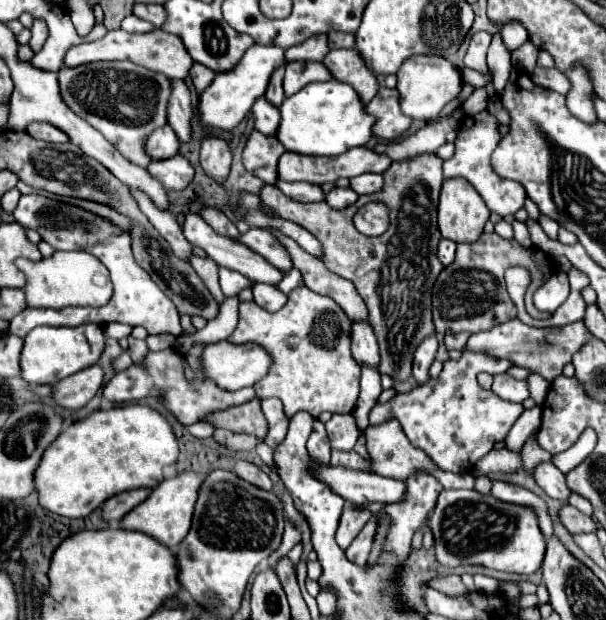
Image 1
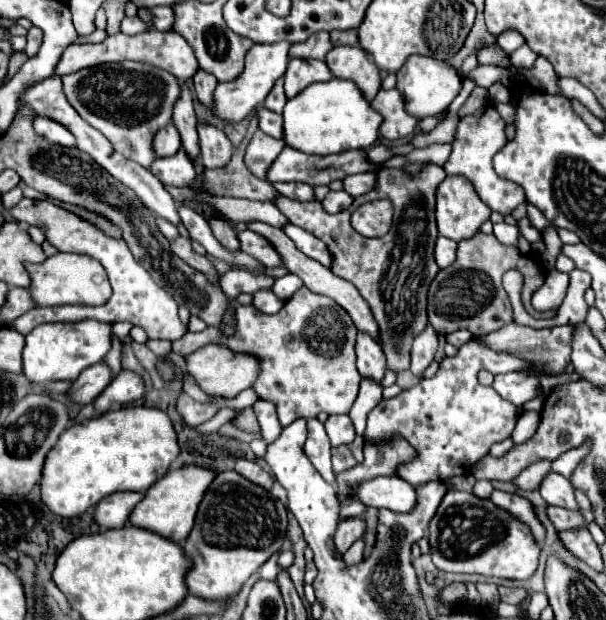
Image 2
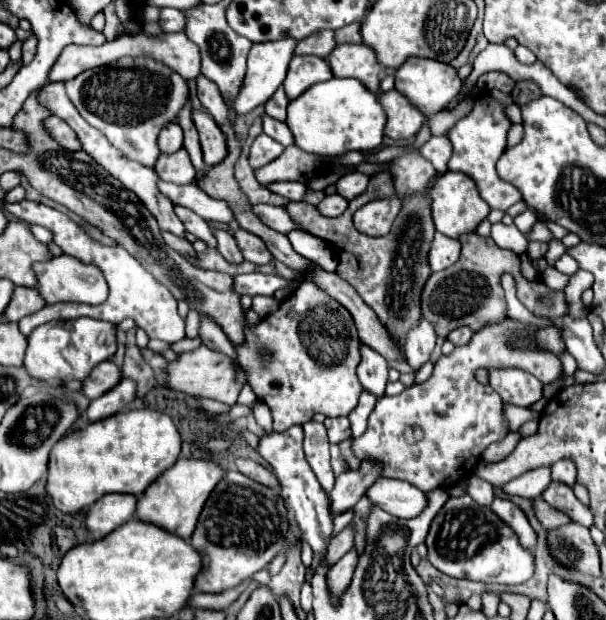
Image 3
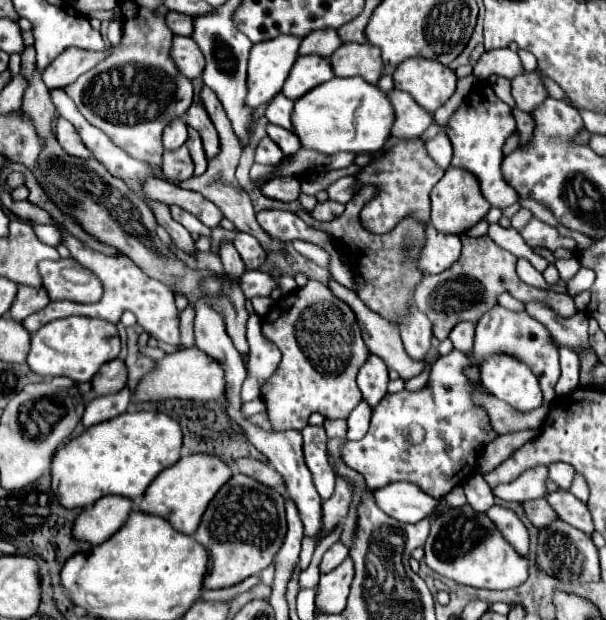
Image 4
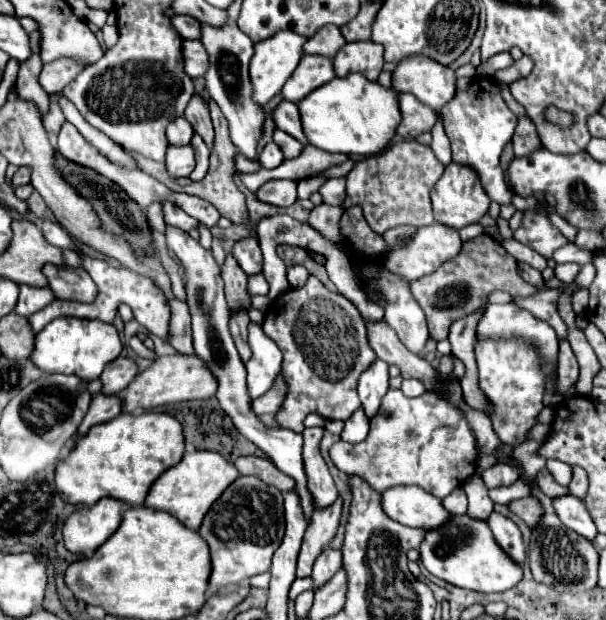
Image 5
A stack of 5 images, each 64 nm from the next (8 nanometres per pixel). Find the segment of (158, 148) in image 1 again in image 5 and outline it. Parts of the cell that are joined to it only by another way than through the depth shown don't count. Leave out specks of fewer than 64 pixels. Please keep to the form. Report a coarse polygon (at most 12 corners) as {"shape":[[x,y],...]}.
{"shape":[[184,118],[166,128],[170,146],[188,144],[194,130]]}

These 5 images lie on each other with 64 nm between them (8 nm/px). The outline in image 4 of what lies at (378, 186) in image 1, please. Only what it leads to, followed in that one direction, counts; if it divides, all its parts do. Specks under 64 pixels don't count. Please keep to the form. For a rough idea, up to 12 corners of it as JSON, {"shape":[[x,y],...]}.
{"shape":[[344,176],[328,188],[330,200],[348,204],[356,194],[356,176]]}

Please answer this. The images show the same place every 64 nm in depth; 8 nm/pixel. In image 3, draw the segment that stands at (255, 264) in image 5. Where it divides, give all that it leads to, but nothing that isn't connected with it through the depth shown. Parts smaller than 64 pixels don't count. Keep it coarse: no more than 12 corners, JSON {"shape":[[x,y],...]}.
{"shape":[[234,232],[244,260],[268,264],[272,254],[258,236]]}

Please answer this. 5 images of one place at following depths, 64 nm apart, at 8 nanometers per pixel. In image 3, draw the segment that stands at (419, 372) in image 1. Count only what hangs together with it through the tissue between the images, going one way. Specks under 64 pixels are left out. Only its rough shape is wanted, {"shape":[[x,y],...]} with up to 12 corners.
{"shape":[[428,320],[408,332],[406,358],[414,372],[430,360],[436,332]]}

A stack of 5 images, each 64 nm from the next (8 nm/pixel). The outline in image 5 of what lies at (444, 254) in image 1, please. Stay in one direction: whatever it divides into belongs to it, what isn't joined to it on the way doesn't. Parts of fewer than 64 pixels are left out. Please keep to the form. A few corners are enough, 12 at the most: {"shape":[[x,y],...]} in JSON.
{"shape":[[440,224],[418,228],[386,268],[412,282],[456,258],[460,234]]}

